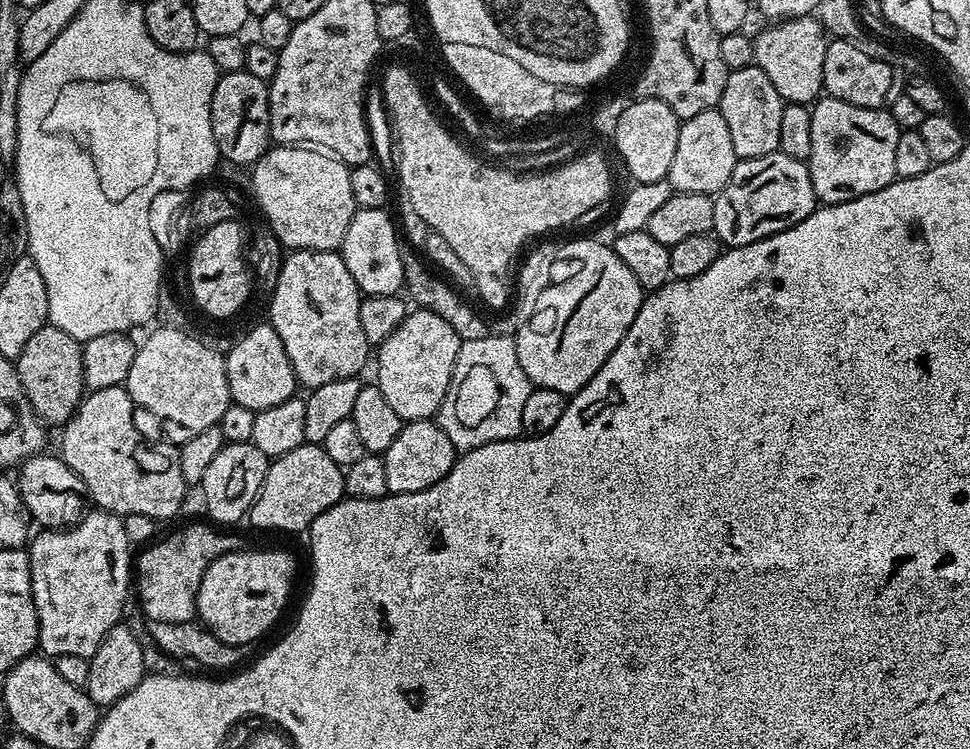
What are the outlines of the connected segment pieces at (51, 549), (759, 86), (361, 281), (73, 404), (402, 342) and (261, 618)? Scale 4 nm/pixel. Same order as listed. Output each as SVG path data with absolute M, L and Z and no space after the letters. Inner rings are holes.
M92 510L71 528L37 531L31 537L26 551L30 562L34 610L38 610L39 651L48 658L62 654L92 656L94 650L98 650L102 638L106 638L115 624L121 623L123 616L120 615L124 612L124 603L128 596L130 600L134 552L126 538L123 519L114 512Z
M755 63L745 68L733 68L726 78L718 111L726 118L730 129L730 143L734 146L737 160L762 158L762 154L780 151L778 133L782 127L782 110L786 101L774 90L774 82L762 74Z
M357 208L354 218L350 218L350 226L346 230L346 238L339 246L339 253L346 262L346 270L350 270L350 278L360 287L364 296L374 294L395 296L403 289L404 271L402 270L402 241L396 237L396 228L392 225L389 213L382 208Z
M45 324L38 334L33 334L26 342L22 354L14 363L16 373L22 382L22 390L36 412L36 417L45 425L63 426L75 414L77 406L86 395L84 371L82 370L81 341L70 338L66 330L58 330L53 324Z
M416 308L409 311L386 342L378 345L374 352L374 383L380 387L401 422L431 420L439 413L452 381L461 343L458 334L454 334L454 329L443 318L438 318L438 314Z
M264 548L261 552L241 550L222 554L206 566L206 574L202 574L202 586L198 586L196 614L199 623L209 632L227 644L255 645L259 636L264 636L276 624L276 619L284 612L288 604L288 595L292 592L292 579L296 576L296 564L288 552L279 552L276 548Z

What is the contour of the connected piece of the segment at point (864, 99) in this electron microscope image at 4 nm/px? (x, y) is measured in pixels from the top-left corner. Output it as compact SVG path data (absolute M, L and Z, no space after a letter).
M833 39L827 45L825 62L822 63L823 91L842 102L850 102L850 106L891 109L893 102L905 95L905 81L905 73L895 64L873 58L851 42Z

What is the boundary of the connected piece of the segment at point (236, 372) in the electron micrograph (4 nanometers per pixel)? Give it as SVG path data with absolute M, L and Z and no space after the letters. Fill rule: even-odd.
M270 322L254 325L226 352L224 365L232 403L246 406L246 410L254 413L270 410L270 406L278 406L278 402L286 402L297 395L296 375L290 366L290 358L286 358L286 346L282 346L282 338L278 338L278 330L274 330Z

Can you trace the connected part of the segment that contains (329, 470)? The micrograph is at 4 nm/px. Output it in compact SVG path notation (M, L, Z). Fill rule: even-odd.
M303 444L290 454L275 457L269 463L268 473L260 487L247 523L268 532L300 532L315 525L318 514L330 510L338 501L345 499L344 474L331 459L330 454L318 444Z

